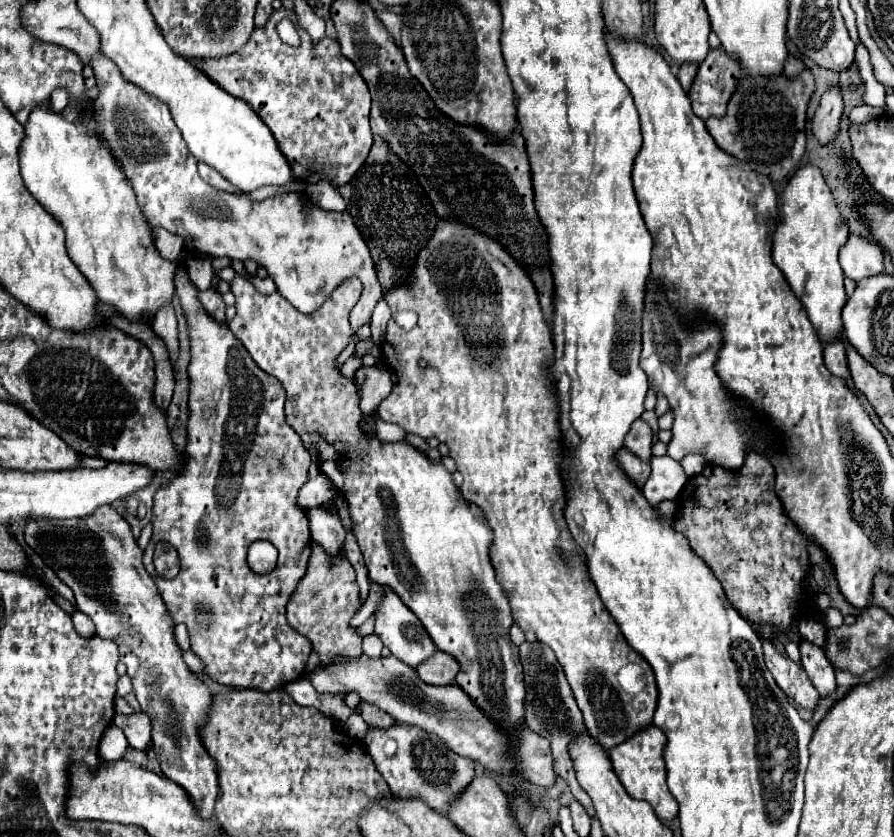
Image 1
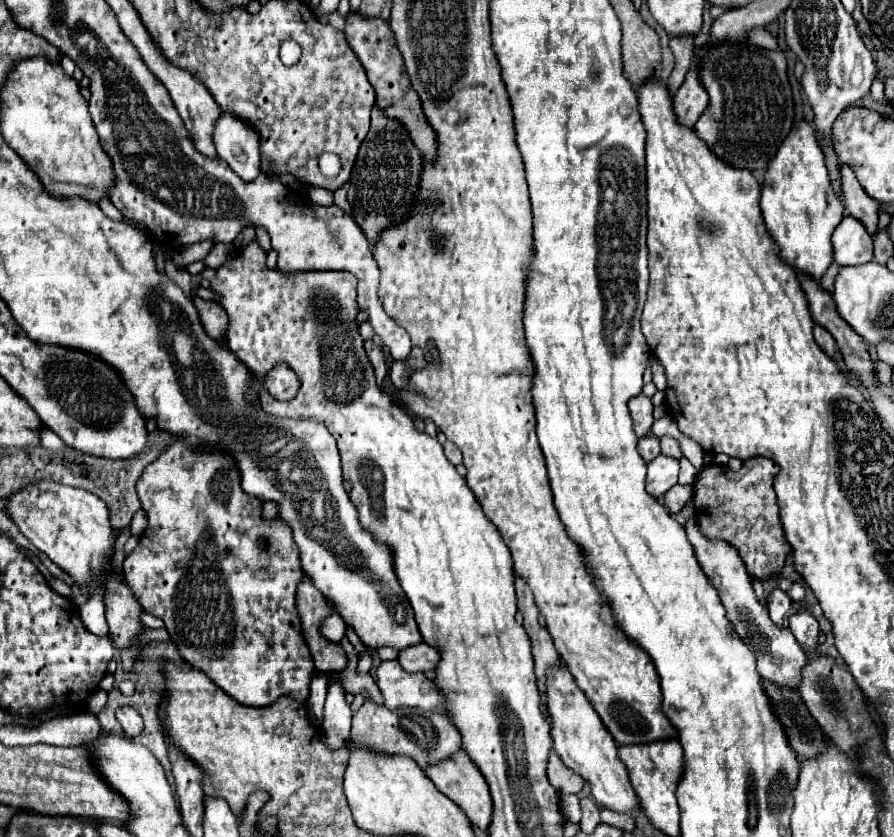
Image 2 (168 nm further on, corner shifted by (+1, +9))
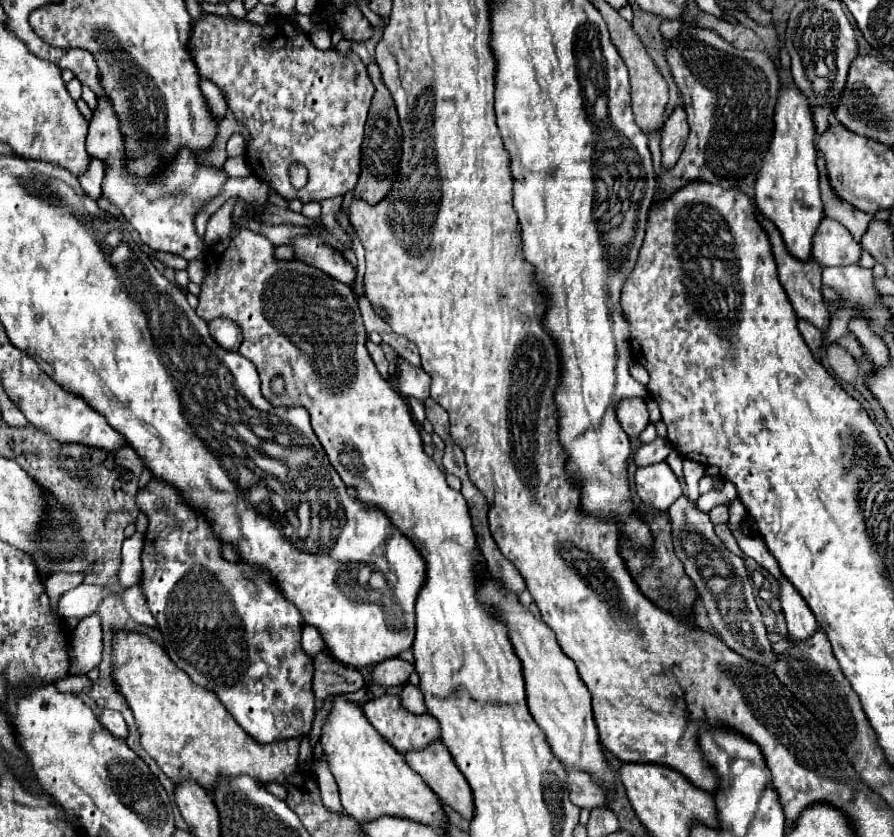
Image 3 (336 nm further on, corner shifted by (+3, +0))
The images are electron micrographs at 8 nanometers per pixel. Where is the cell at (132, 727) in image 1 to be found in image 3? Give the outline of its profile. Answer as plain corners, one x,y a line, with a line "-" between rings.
104,711
102,713
102,727
106,727
106,731
110,731
114,737
118,739
126,739
128,729
124,723
124,717
118,711

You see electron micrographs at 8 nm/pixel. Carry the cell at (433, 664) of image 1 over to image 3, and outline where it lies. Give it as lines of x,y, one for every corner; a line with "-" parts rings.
394,657
394,659
384,659
378,665
374,665
370,671
370,677
380,687
396,687
396,685
408,683
408,677
412,671
414,671
412,663
400,657

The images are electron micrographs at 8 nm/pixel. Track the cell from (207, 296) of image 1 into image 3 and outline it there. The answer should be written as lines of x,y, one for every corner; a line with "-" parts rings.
212,319
208,325
210,325
210,335
216,339
220,347
224,347
226,351
238,351
242,343
242,331
236,323
228,319

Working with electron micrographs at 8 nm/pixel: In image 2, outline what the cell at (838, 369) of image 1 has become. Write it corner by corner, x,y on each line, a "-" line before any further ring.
814,326
814,338
816,338
816,342
818,342
818,346
830,356
830,358
834,358
836,356
836,352
838,352
838,348
836,348
836,340
832,338
832,334
828,332
828,330
824,330
822,326

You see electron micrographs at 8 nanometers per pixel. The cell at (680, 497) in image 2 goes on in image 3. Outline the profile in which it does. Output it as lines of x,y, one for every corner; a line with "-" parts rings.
680,497
668,509
670,525
672,525
672,545
676,557
684,563
686,575
694,581
700,599
708,609
708,617
714,625
716,635
736,653
764,665
772,665
776,661
776,653
770,649
768,631
764,625
764,617
756,605
750,575
744,567
744,561
730,553
720,537
714,533
714,525
708,513
700,511
688,497

